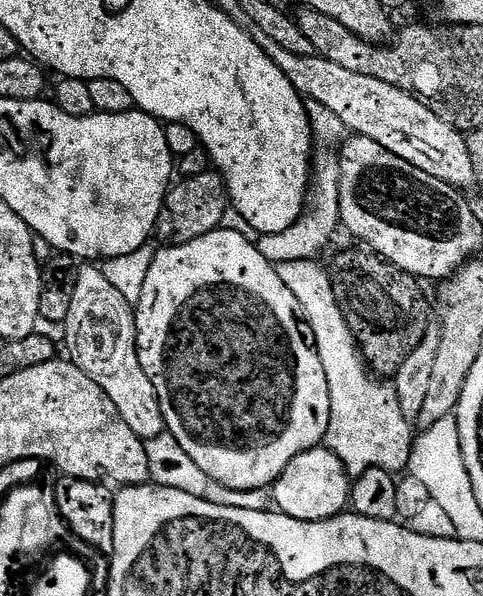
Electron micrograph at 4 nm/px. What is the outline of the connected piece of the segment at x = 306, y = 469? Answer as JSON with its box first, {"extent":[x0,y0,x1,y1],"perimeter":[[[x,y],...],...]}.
{"extent":[274,446,354,520],"perimeter":[[[317,446],[294,458],[274,487],[288,499],[284,515],[295,520],[332,520],[349,511],[354,493],[354,480],[343,461],[330,447]]]}

